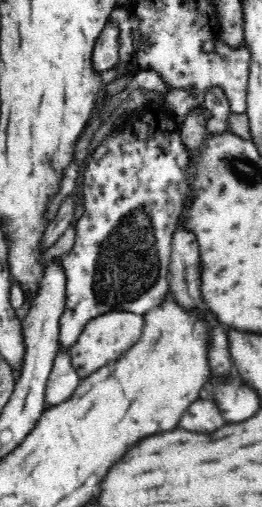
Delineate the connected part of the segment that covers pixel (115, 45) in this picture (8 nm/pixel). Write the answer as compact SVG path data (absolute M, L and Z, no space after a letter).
M108 19L92 54L92 70L96 74L103 74L112 69L119 60L119 27Z

